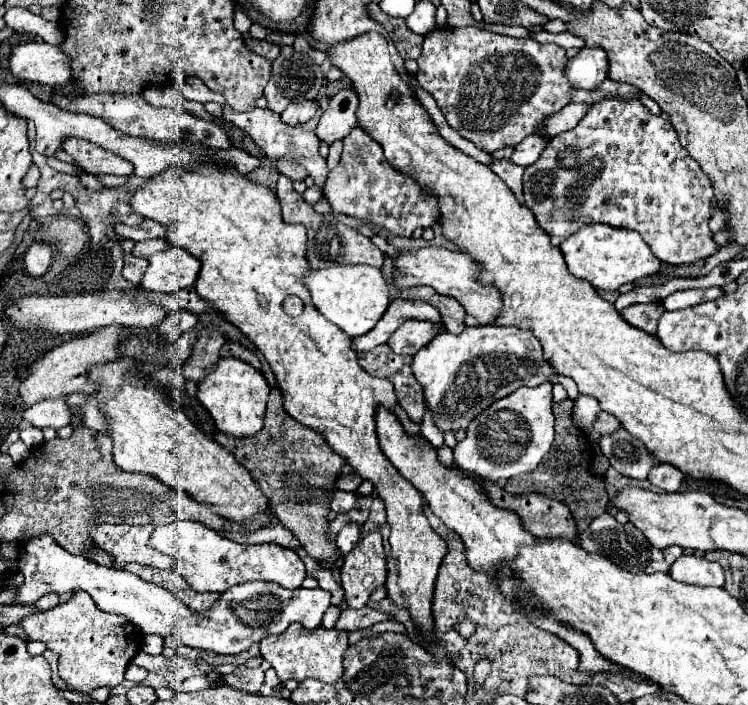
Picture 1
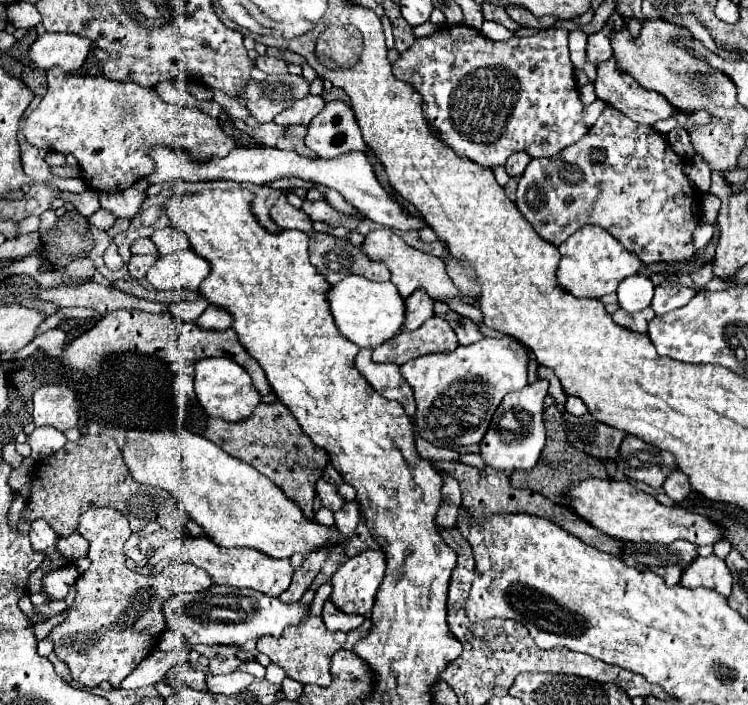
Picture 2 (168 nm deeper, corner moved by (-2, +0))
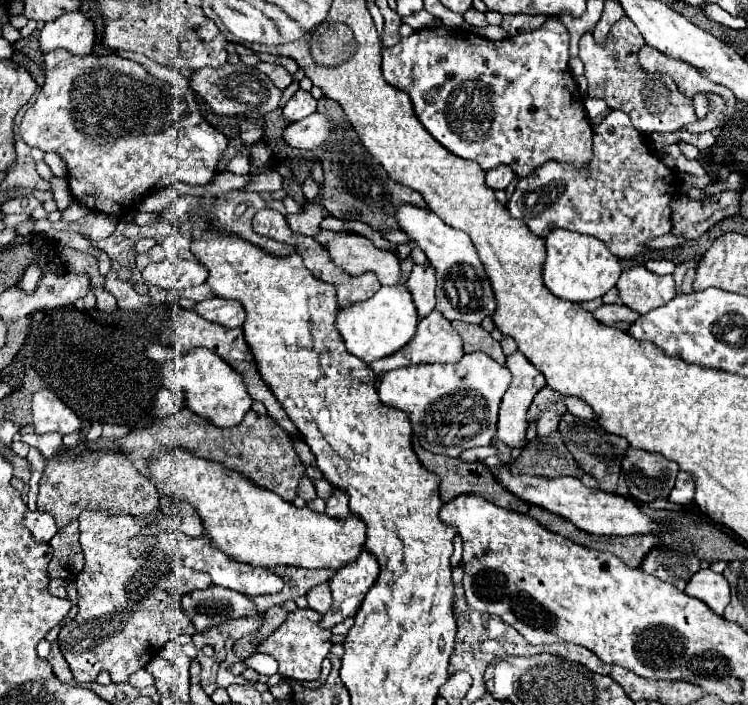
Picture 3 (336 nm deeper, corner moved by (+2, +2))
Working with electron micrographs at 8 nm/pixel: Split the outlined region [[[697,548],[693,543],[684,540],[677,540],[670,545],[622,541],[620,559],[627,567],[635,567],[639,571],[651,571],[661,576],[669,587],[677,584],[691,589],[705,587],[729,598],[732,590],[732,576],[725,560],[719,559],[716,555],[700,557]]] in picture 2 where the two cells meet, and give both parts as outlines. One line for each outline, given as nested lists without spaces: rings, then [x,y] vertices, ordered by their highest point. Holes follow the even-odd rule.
[[[677,540],[670,545],[622,541],[620,559],[627,567],[661,576],[669,587],[673,587],[680,584],[685,567],[698,557],[697,548],[684,540]]]
[[[716,555],[696,557],[685,567],[680,585],[687,588],[702,588],[717,591],[729,598],[732,590],[732,576],[725,560]]]

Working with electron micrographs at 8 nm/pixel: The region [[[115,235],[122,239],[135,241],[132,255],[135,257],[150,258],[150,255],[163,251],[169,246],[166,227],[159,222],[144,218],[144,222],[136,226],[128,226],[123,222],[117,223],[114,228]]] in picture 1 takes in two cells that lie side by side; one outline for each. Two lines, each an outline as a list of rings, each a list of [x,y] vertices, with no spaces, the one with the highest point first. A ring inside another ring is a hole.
[[[144,218],[144,222],[132,227],[123,224],[123,222],[117,223],[114,233],[120,237],[120,240],[131,239],[135,242],[146,241],[146,239],[165,239],[167,237],[166,227],[148,218]]]
[[[146,239],[146,241],[139,241],[134,243],[132,255],[135,257],[144,257],[145,259],[150,258],[150,255],[163,251],[169,246],[169,241],[165,239]]]

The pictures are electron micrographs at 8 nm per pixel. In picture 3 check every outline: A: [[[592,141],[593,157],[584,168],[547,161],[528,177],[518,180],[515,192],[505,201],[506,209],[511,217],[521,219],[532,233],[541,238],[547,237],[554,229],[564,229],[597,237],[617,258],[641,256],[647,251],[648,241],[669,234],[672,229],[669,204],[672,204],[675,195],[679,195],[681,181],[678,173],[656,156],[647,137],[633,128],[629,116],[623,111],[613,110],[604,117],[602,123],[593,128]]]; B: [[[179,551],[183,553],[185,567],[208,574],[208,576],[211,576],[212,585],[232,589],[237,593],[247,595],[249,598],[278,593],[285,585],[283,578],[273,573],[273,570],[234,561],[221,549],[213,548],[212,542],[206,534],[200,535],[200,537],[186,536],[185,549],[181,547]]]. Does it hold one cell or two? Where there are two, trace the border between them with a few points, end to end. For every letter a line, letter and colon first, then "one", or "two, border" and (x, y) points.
A: one
B: one

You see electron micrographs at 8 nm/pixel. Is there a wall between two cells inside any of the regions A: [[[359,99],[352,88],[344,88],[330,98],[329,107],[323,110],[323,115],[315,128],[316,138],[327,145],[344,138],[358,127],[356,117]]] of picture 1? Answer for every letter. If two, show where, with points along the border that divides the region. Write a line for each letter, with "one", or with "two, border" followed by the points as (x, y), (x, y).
A: one

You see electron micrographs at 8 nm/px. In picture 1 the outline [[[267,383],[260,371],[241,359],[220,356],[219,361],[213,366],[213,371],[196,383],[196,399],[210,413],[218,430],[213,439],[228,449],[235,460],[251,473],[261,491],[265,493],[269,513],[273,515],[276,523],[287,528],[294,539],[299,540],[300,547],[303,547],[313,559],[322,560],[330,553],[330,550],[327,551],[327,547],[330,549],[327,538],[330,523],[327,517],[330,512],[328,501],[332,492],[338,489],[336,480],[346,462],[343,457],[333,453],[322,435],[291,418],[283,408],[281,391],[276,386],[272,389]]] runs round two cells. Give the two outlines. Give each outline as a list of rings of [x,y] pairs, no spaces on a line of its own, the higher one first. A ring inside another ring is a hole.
[[[220,356],[213,371],[201,378],[197,384],[196,399],[210,413],[218,432],[243,438],[255,435],[263,427],[270,385],[260,371],[235,357]]]
[[[278,387],[271,388],[269,392],[263,427],[255,435],[236,438],[227,433],[216,432],[213,439],[228,449],[235,460],[251,473],[265,493],[269,513],[276,523],[287,528],[294,539],[299,540],[300,547],[313,559],[318,561],[328,557],[328,501],[332,492],[338,489],[336,480],[346,462],[343,457],[333,453],[322,435],[297,423],[287,414]]]

